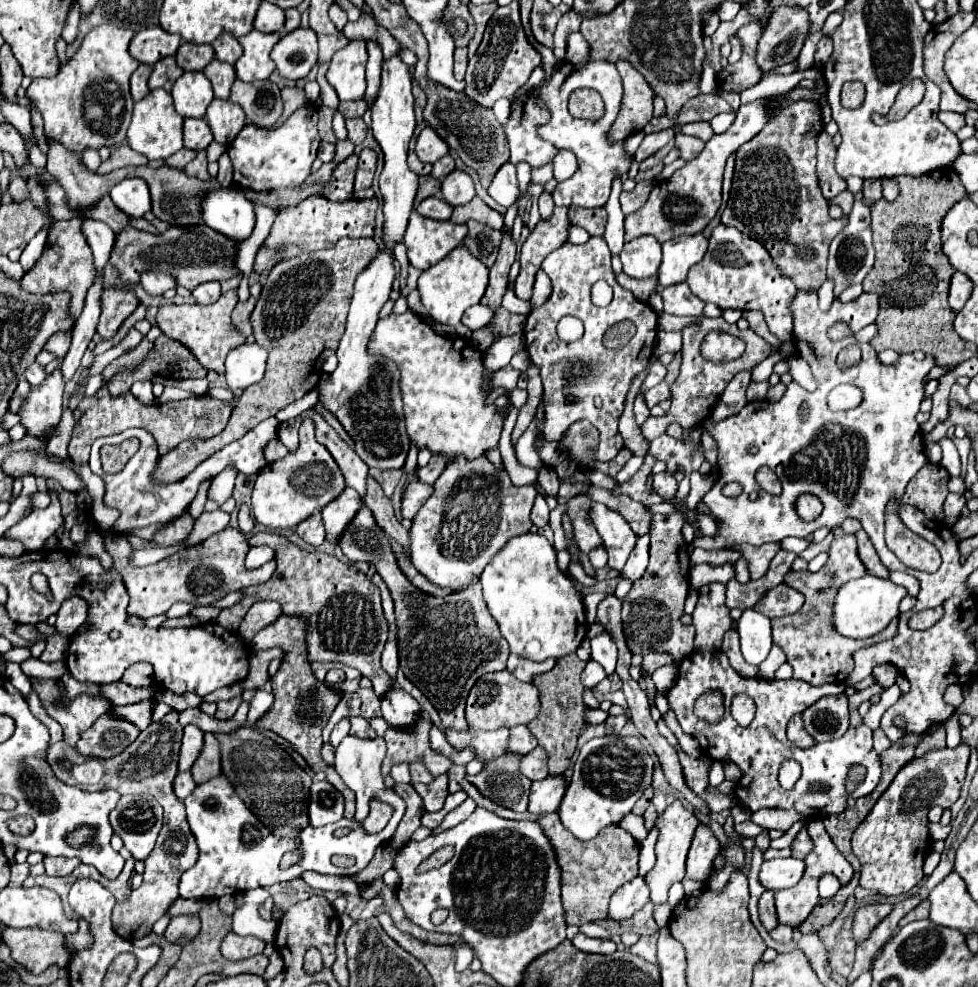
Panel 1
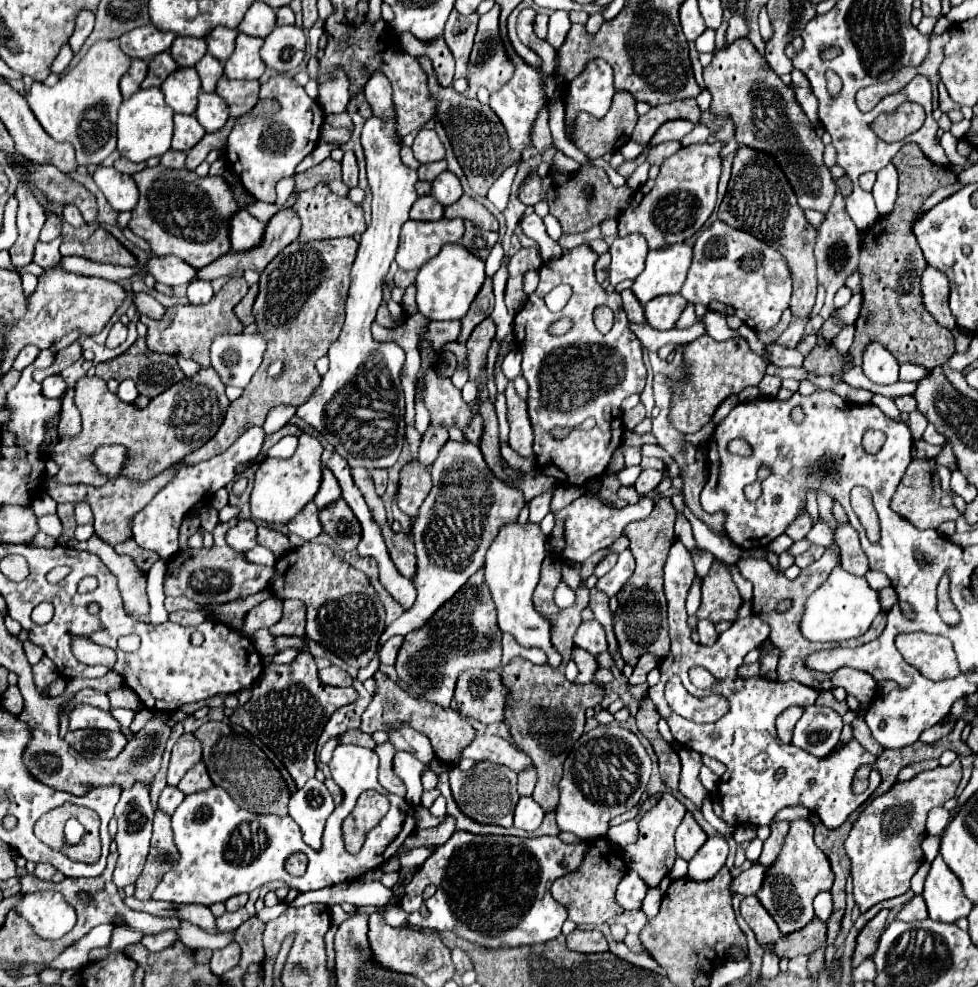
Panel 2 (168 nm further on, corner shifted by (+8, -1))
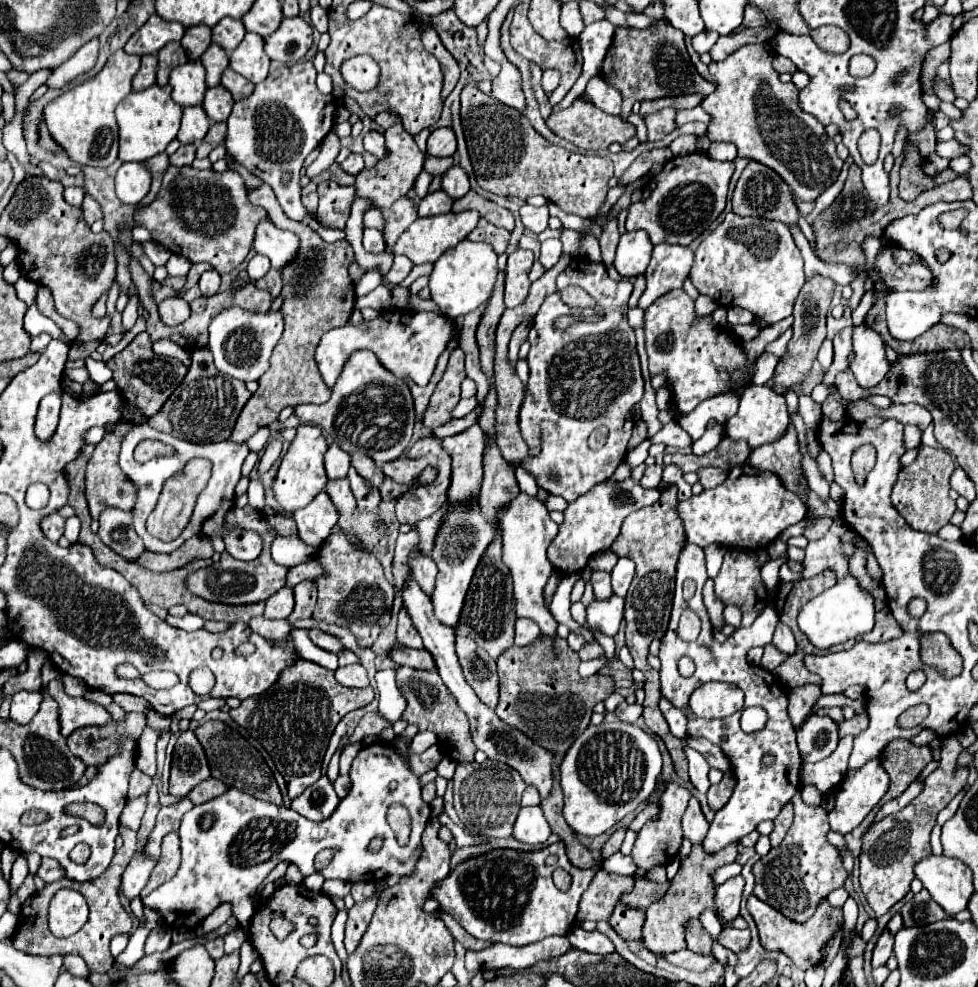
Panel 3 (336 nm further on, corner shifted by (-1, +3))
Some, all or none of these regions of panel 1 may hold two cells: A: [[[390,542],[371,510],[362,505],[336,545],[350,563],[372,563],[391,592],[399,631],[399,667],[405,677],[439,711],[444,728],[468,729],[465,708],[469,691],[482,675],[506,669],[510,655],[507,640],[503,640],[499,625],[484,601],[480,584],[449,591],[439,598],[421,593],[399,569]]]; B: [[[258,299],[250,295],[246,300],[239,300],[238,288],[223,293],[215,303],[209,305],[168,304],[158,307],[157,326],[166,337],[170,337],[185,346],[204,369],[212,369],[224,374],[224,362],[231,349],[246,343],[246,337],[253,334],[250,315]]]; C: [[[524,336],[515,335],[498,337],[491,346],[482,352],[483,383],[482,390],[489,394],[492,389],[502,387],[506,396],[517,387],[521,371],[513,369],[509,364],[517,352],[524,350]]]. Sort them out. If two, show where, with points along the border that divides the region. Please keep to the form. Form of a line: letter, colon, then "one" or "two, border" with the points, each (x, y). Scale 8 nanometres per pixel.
A: one
B: two, border (239, 300), (232, 309), (231, 322), (245, 337)
C: two, border (509, 364), (497, 370), (491, 376), (489, 385), (492, 388)

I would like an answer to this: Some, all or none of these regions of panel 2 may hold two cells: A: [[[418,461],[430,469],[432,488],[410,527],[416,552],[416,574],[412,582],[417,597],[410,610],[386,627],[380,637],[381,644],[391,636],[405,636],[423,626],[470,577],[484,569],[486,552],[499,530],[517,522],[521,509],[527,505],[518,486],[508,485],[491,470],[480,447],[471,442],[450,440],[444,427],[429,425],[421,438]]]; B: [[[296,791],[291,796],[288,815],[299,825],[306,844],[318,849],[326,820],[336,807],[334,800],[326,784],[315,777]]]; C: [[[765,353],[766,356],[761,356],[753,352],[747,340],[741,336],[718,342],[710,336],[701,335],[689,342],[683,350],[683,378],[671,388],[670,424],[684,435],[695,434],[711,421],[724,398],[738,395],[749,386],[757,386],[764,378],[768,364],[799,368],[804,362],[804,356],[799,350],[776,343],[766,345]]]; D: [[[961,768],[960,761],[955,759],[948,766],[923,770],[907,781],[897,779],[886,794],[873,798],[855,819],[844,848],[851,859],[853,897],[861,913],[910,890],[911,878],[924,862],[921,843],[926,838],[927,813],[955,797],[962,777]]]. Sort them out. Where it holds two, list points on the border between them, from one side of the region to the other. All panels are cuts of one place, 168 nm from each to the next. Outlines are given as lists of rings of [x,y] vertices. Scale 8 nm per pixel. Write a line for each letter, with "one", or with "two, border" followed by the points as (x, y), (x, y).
A: two, border (449, 440), (442, 446), (429, 466), (430, 468)
B: one
C: one
D: one

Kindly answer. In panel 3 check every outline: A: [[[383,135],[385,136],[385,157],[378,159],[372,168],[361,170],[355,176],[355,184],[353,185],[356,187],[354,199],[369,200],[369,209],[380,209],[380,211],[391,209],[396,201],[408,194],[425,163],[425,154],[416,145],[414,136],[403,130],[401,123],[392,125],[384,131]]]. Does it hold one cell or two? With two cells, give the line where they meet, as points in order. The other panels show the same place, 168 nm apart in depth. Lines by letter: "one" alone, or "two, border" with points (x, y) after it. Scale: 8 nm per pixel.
A: one

